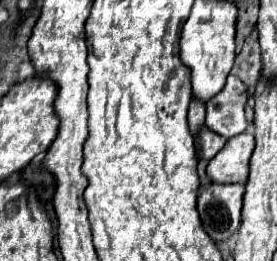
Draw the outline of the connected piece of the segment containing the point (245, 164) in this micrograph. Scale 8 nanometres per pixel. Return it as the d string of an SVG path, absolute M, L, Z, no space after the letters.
M245 130L235 138L227 140L225 148L209 162L207 176L211 182L227 184L227 182L247 182L249 174L249 158L255 150L253 132Z

